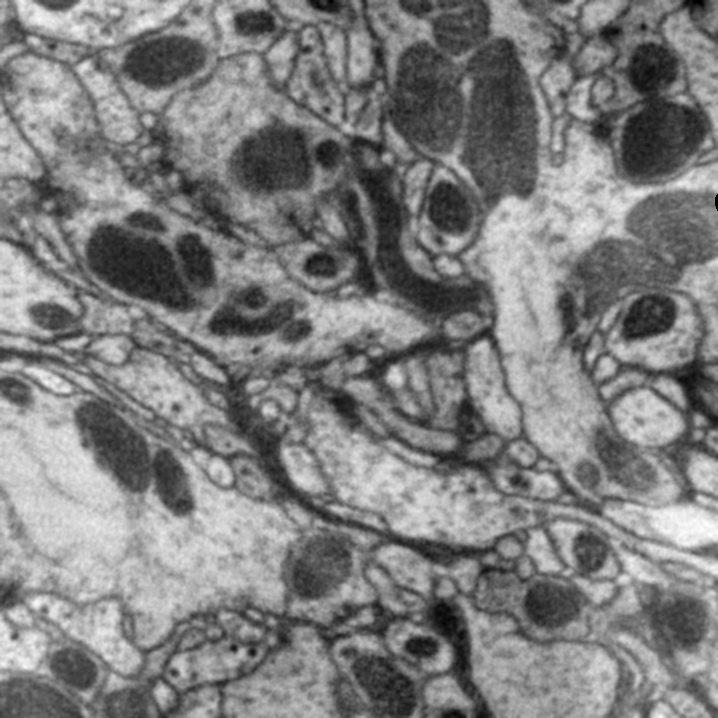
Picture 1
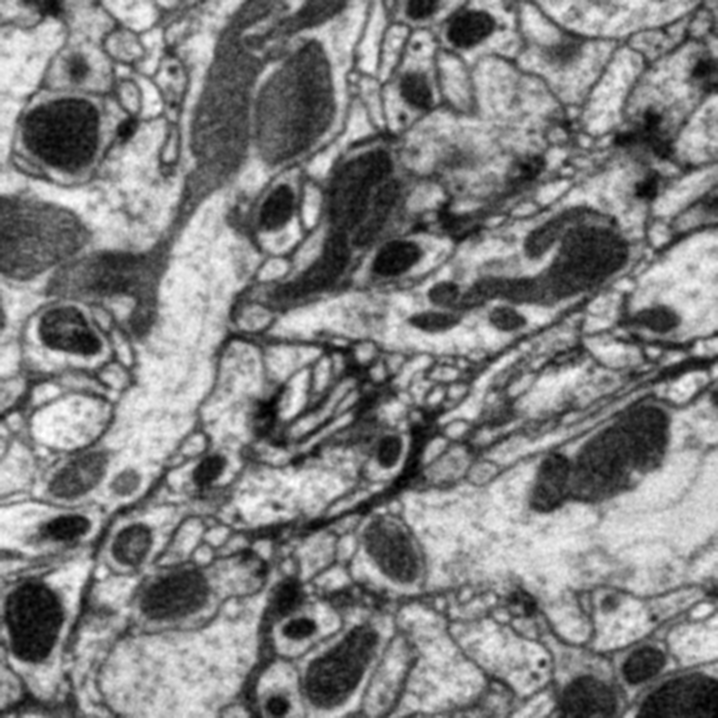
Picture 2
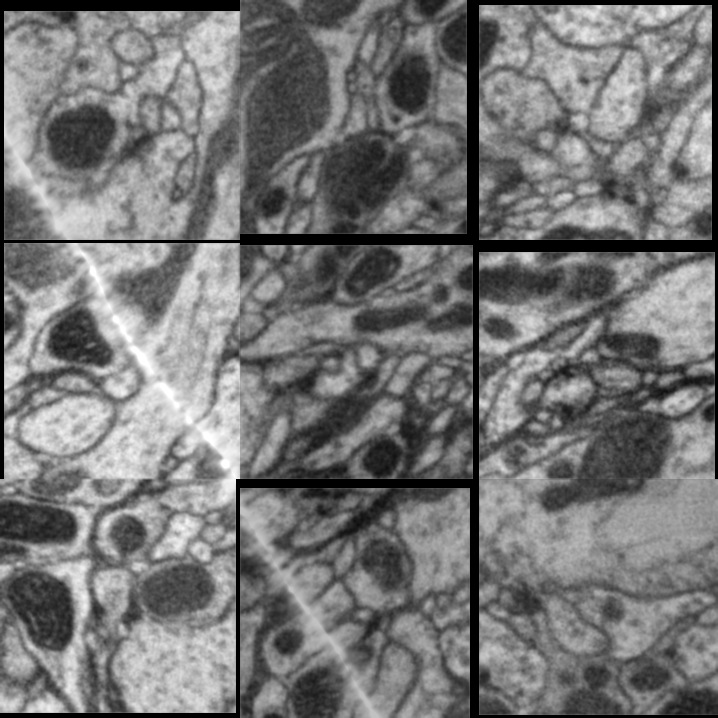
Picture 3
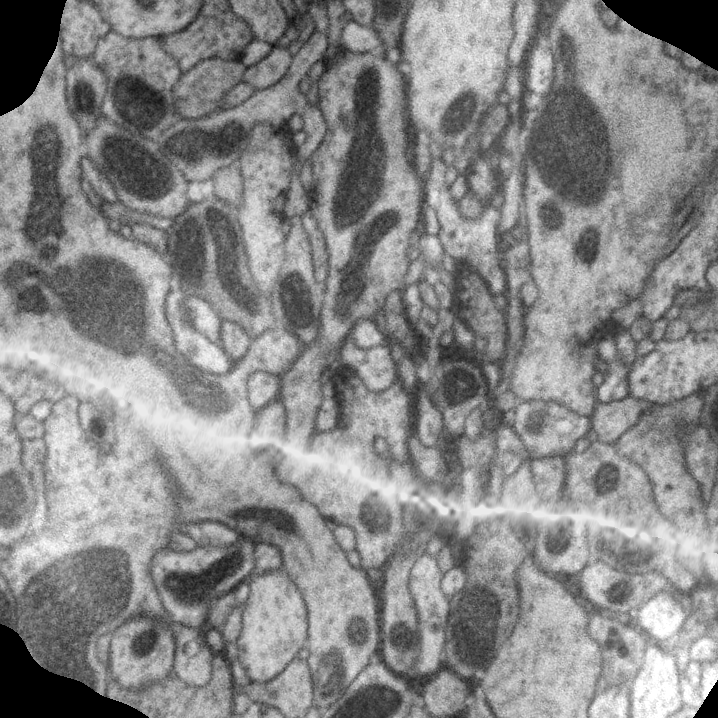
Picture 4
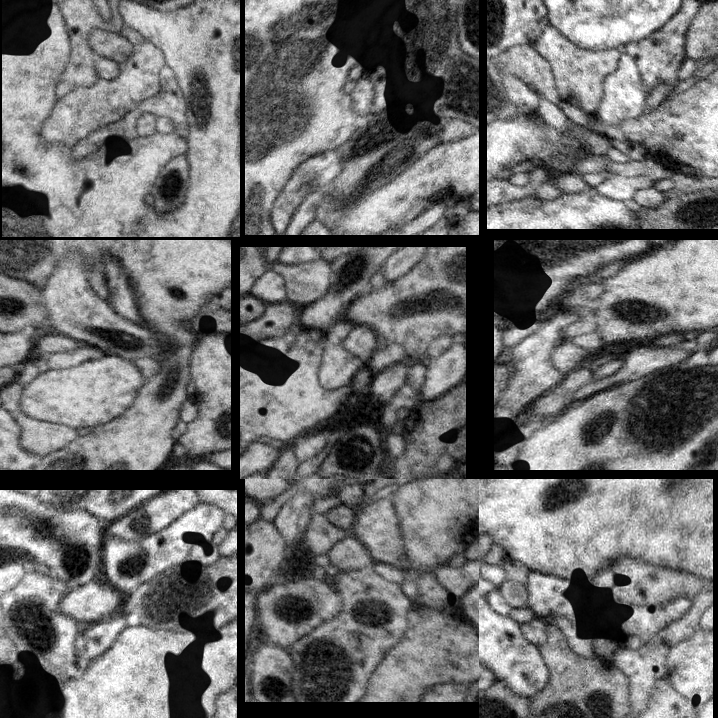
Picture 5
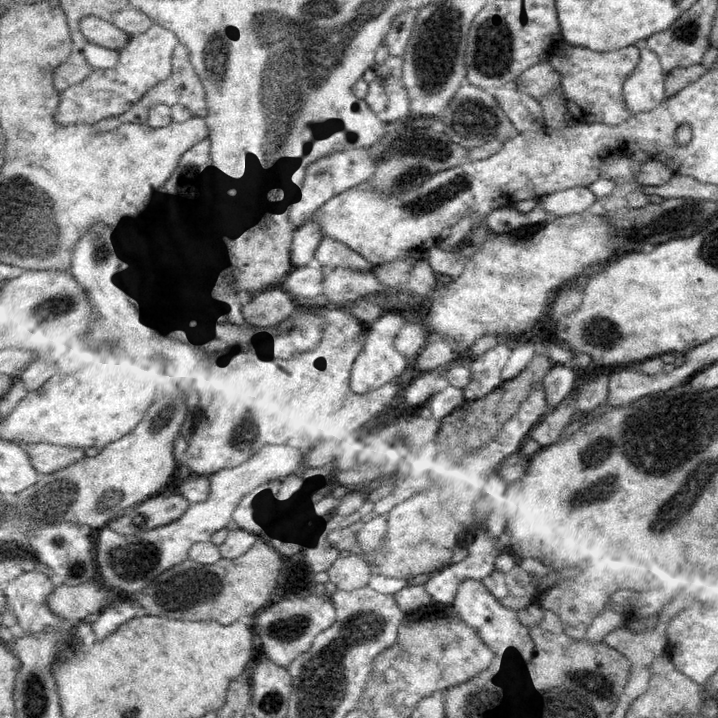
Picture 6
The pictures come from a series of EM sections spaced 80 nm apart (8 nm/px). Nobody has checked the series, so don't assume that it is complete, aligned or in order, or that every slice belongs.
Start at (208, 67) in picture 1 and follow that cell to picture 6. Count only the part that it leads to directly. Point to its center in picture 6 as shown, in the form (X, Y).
(592, 83)

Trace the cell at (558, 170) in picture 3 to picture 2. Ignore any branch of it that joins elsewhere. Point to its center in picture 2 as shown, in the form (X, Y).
(453, 77)

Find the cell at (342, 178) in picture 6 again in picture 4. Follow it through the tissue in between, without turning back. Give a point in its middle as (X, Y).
(203, 355)

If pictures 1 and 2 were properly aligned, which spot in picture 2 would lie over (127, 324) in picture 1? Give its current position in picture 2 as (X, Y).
(595, 320)

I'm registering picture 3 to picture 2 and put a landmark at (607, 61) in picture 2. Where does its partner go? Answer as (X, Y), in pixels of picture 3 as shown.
(609, 64)

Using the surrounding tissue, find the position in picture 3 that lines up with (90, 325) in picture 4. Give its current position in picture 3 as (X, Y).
(257, 97)

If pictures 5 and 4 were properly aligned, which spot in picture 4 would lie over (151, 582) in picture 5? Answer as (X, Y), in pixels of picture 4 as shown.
(453, 640)

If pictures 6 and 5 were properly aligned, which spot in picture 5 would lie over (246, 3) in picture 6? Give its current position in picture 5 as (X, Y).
(227, 24)

